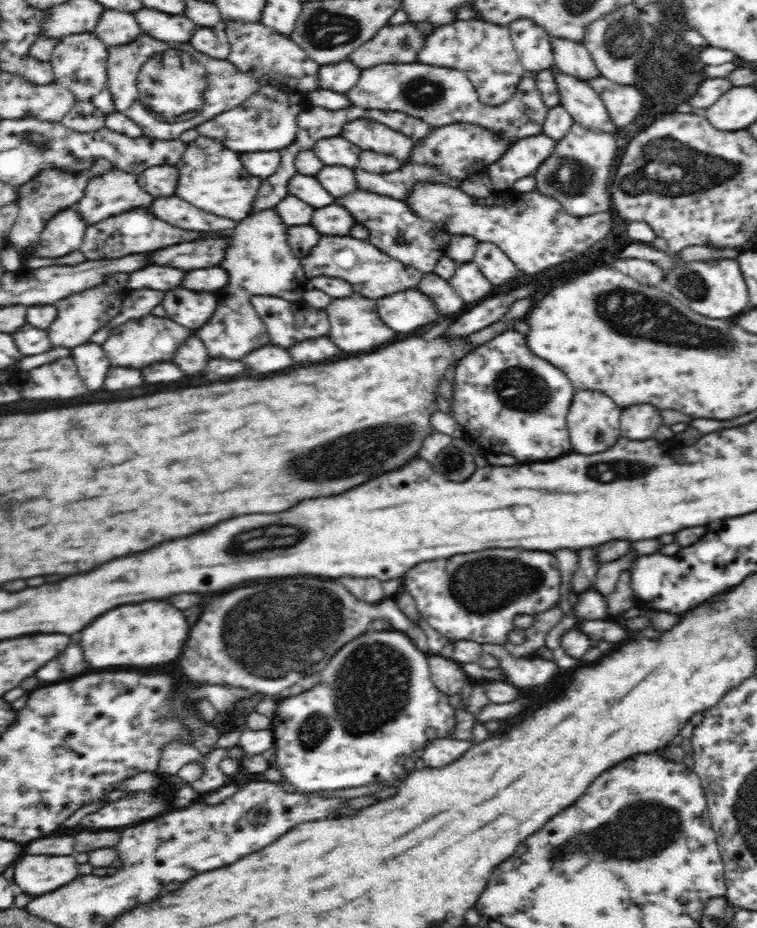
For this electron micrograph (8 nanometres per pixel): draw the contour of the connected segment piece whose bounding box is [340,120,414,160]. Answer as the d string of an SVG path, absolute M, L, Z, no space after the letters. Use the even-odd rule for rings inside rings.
M354 120L348 122L340 134L348 142L360 146L362 150L376 150L382 154L390 154L396 158L408 158L414 140L394 132L392 128L380 124L380 122L368 122L368 120Z

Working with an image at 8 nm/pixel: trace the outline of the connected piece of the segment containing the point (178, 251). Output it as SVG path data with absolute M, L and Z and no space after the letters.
M196 240L178 246L170 246L164 250L156 250L150 256L150 264L170 266L178 270L196 270L196 268L212 268L218 266L224 258L226 248L230 246L226 240Z

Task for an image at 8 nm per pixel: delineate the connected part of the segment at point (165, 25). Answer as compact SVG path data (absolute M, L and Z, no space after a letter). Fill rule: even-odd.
M142 7L133 13L142 29L160 42L186 42L193 37L199 26L182 14L166 14L162 11Z

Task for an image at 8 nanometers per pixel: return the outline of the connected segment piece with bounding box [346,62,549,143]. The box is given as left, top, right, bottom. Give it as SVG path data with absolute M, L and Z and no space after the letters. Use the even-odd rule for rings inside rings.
M422 62L379 64L362 69L357 85L346 95L349 106L406 112L408 116L422 118L436 127L466 122L501 134L503 140L512 143L520 138L543 134L543 124L549 109L542 100L535 79L522 77L510 100L490 106L480 101L478 92L464 71Z

